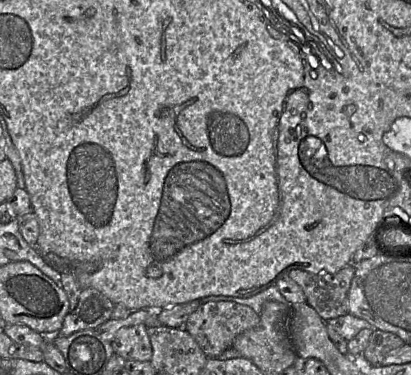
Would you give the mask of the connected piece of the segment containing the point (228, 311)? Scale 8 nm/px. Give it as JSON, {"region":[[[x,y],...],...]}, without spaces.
{"region":[[[209,301],[199,306],[187,319],[184,329],[195,339],[207,357],[218,357],[232,347],[235,338],[254,328],[260,315],[246,305],[232,301]]]}

